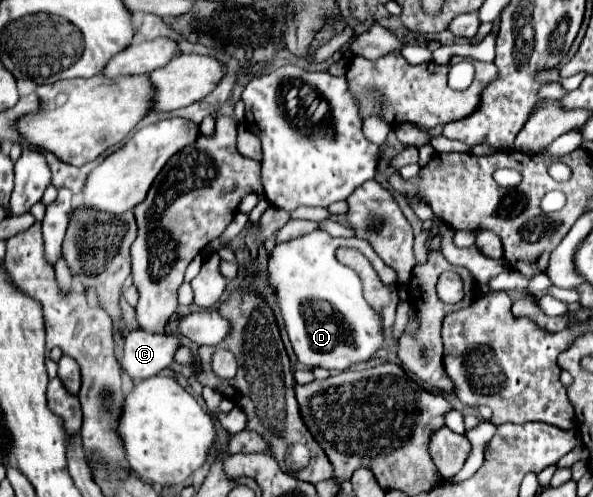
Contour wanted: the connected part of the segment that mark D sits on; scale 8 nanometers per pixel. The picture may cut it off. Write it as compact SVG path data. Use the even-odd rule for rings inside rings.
M320 229L276 245L268 261L268 287L278 301L296 357L308 367L324 367L328 371L344 371L354 363L368 361L384 339L380 315L366 305L356 271L334 257L336 247L356 247L368 257L384 283L396 281L396 273L376 255L368 241L332 237Z

